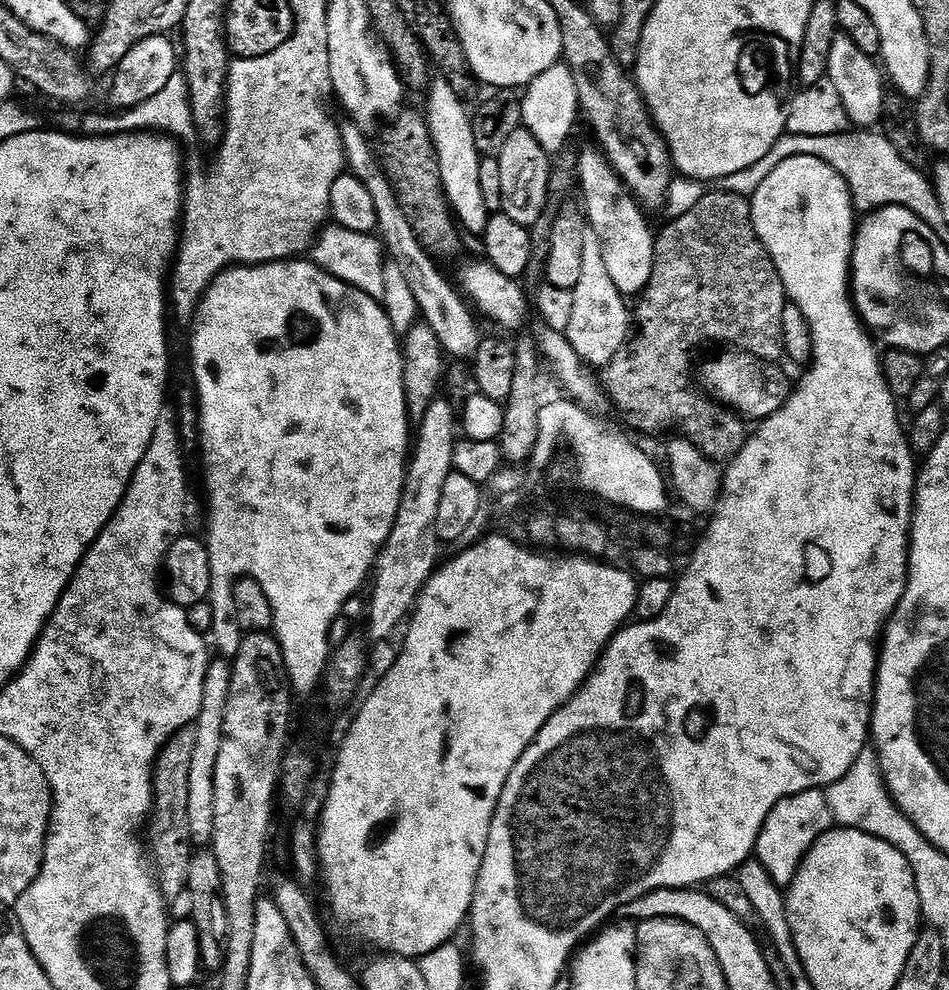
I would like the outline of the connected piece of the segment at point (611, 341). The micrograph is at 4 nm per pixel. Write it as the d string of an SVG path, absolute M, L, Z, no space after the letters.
M588 254L583 257L579 280L570 297L573 308L572 318L565 332L568 341L589 367L608 367L627 345L630 320L624 315L624 297L609 278L608 270L599 255Z

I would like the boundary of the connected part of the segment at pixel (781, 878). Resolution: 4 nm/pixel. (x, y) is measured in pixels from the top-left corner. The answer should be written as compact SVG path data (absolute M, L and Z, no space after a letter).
M808 789L784 797L767 816L763 830L756 840L754 849L756 860L778 887L786 888L792 883L809 849L825 832L831 831L833 826L832 812L821 789Z

